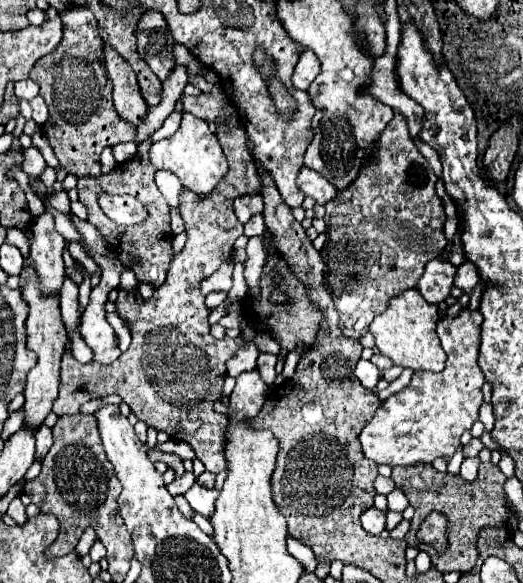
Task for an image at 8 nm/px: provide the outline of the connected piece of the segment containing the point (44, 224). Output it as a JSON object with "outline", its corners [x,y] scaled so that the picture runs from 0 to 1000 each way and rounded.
{"outline":[[[84,360],[65,384],[65,415],[61,415],[61,446],[76,473],[76,497],[84,504],[111,504],[122,484],[122,408],[103,391],[103,370]]]}

